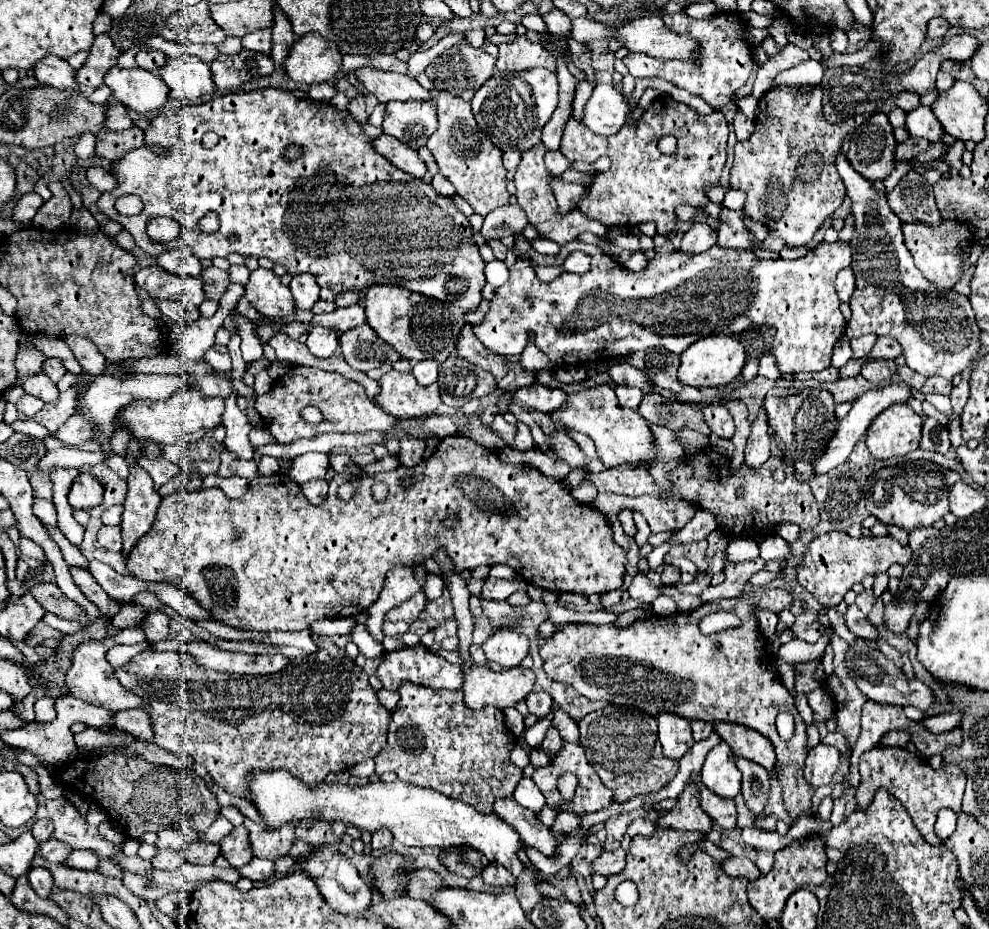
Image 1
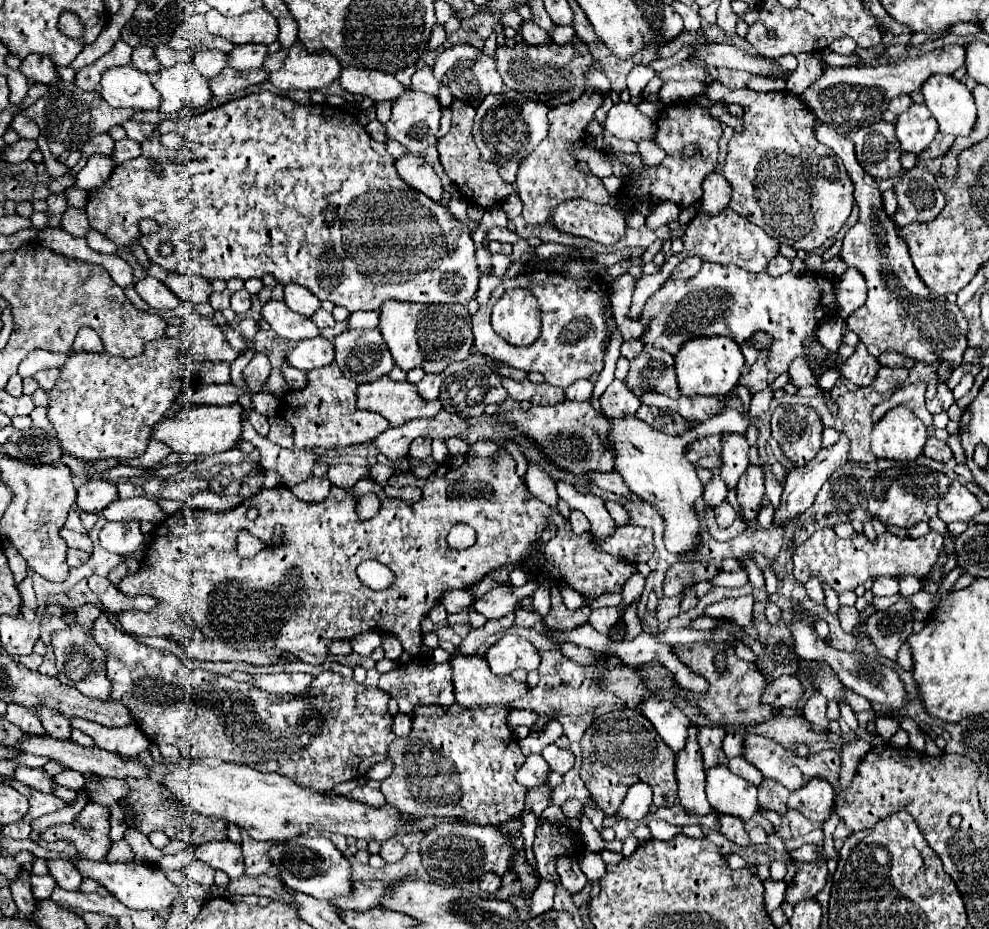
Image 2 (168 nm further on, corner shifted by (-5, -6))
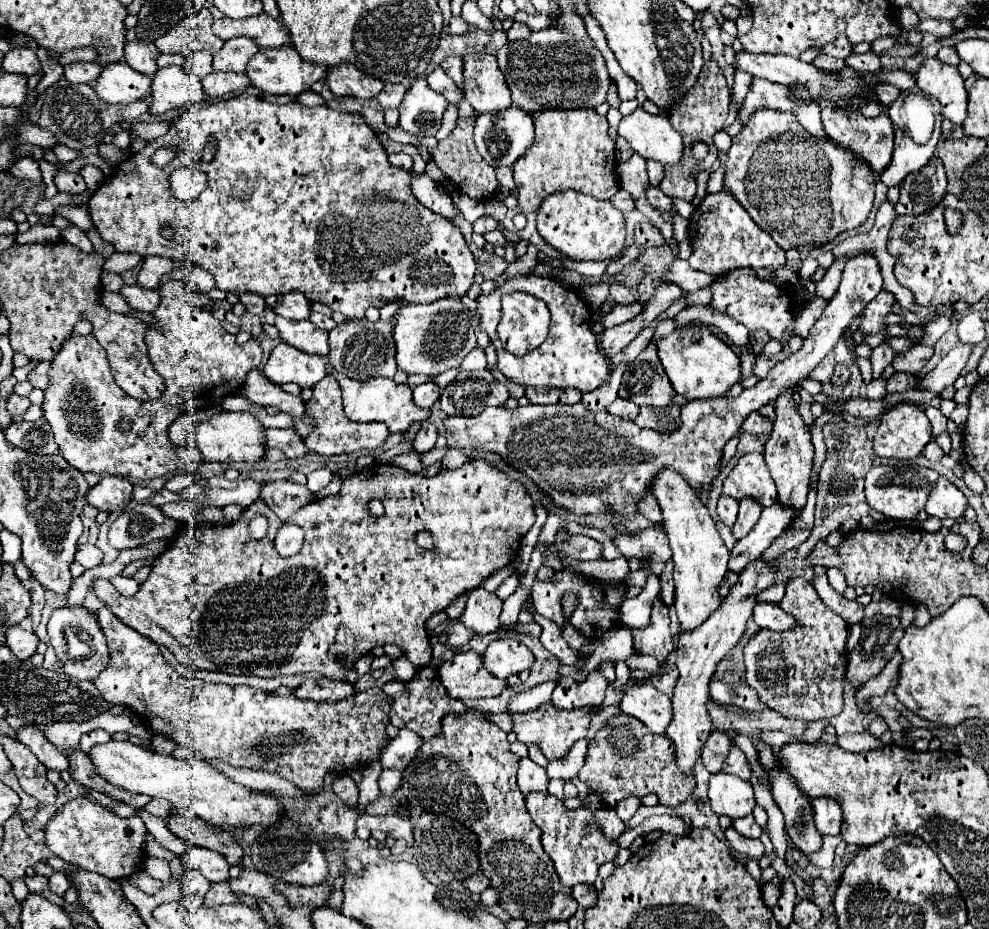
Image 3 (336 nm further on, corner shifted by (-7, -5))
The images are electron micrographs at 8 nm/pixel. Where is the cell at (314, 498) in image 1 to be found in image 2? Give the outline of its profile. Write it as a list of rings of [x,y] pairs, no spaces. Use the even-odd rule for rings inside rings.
[[[308,478],[292,488],[296,498],[304,502],[322,502],[330,492],[330,480],[328,478]]]

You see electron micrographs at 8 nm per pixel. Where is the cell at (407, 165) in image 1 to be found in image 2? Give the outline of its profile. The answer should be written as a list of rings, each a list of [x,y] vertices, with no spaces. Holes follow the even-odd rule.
[[[406,154],[406,156],[398,158],[394,166],[396,166],[398,174],[402,176],[402,180],[406,184],[410,184],[412,188],[416,188],[422,194],[430,196],[436,202],[442,200],[442,184],[440,184],[440,178],[432,170],[432,166],[426,164],[426,160],[422,156]]]

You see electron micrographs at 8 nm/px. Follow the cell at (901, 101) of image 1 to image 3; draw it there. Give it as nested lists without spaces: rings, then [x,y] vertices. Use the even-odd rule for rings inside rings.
[[[882,81],[880,87],[876,87],[876,95],[878,95],[878,99],[888,107],[890,103],[896,101],[896,97],[900,95],[900,89],[894,87],[894,85],[890,85],[890,83],[886,83],[886,81]]]

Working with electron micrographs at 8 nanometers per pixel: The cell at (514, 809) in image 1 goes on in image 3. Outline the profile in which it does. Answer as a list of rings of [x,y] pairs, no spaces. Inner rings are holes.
[[[576,885],[576,887],[572,887],[572,897],[574,897],[574,899],[578,901],[578,905],[584,907],[584,909],[594,907],[594,905],[596,905],[596,899],[598,899],[594,887],[590,887],[590,885]]]

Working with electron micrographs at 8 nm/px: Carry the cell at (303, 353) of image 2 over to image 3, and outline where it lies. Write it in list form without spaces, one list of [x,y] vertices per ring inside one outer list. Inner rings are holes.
[[[278,343],[260,373],[276,385],[298,383],[300,387],[312,387],[326,377],[326,363],[320,355],[304,355],[286,343]]]

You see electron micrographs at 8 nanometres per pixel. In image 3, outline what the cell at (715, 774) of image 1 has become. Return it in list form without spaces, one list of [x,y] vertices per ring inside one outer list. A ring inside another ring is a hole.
[[[716,773],[710,777],[708,797],[712,811],[716,815],[726,815],[730,819],[740,819],[750,815],[756,805],[752,785],[728,773]]]

